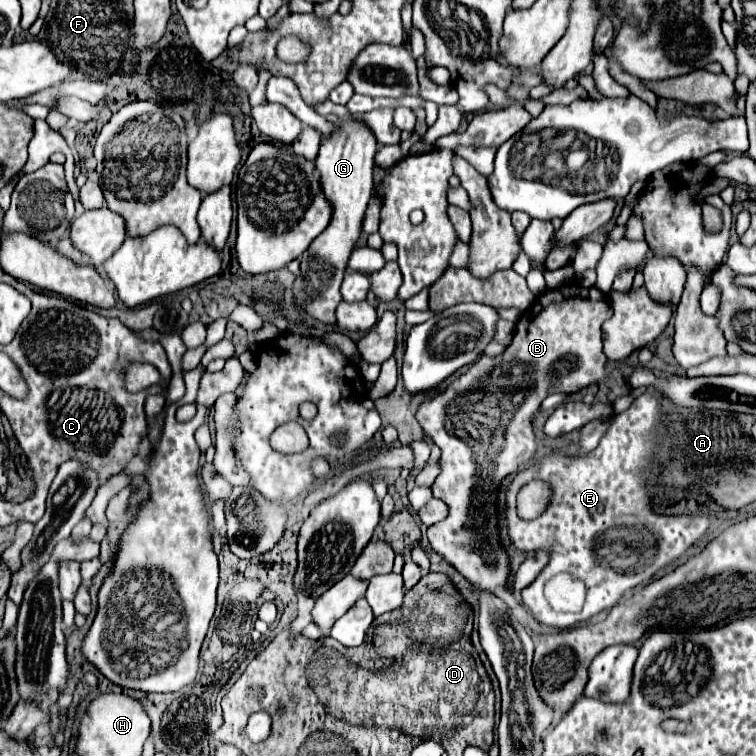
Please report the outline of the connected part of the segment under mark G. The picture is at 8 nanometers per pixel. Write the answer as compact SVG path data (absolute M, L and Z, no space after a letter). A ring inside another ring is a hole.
M346 118L340 124L340 134L332 138L324 138L316 156L316 168L320 170L320 182L326 198L330 200L334 212L328 224L328 230L308 246L302 256L300 276L294 282L294 302L304 308L310 316L336 324L336 306L342 300L340 284L346 270L346 262L354 248L354 242L360 236L364 210L368 200L374 194L374 156L378 152L378 142L372 130L364 126L360 120Z

